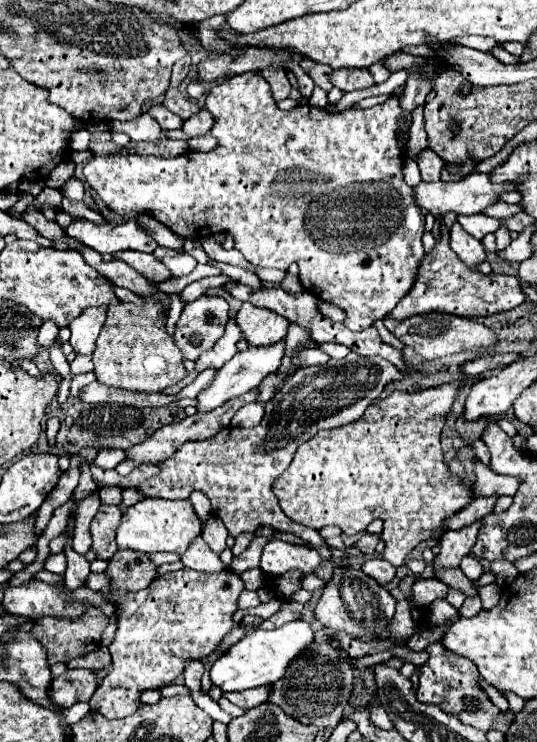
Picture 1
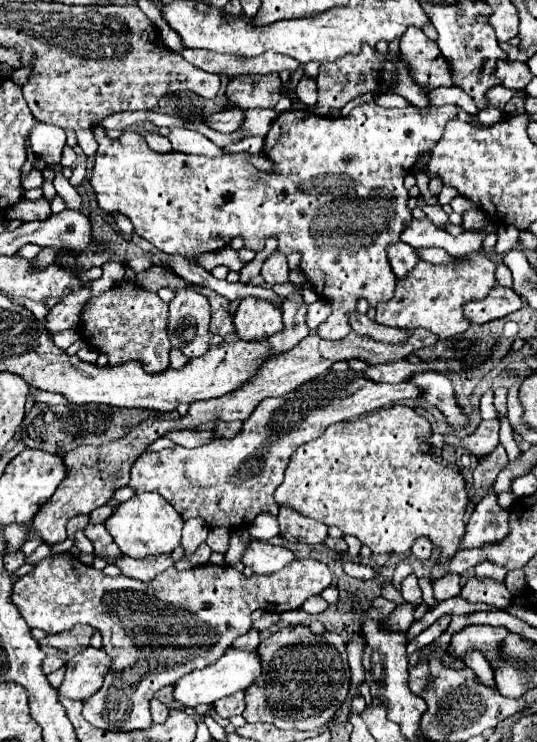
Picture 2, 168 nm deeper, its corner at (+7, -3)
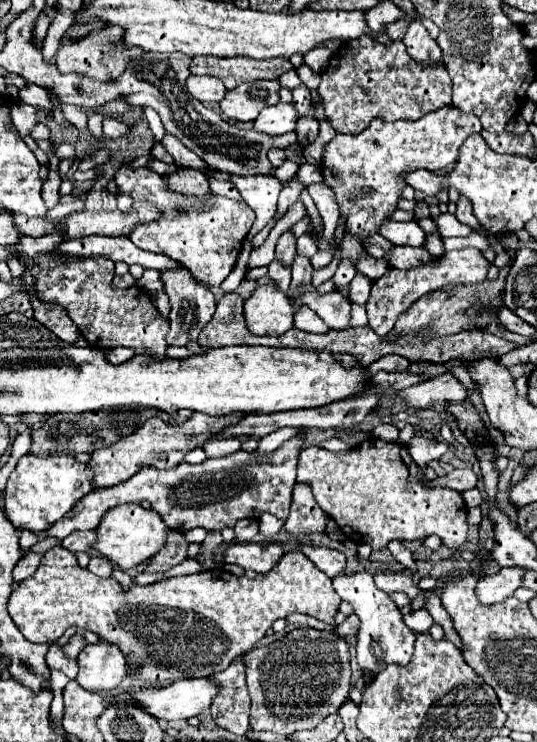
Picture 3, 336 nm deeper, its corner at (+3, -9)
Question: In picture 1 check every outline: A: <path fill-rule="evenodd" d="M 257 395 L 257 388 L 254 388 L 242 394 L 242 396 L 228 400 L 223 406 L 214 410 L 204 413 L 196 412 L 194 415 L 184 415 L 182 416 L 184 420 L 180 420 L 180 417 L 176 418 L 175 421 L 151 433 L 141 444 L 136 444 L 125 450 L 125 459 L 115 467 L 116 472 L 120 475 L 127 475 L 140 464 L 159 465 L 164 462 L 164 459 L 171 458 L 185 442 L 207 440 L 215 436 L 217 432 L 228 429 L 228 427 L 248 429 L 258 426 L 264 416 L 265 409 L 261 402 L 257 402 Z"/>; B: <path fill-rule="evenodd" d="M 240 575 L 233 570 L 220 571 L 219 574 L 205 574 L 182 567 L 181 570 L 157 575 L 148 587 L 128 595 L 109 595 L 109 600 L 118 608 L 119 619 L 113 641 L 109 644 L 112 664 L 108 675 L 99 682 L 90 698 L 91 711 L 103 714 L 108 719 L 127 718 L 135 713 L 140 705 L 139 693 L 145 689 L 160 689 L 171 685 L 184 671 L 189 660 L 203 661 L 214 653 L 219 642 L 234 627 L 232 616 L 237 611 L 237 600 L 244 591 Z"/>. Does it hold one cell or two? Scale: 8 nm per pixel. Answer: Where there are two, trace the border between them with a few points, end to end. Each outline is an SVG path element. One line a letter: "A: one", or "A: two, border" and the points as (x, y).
A: two, border (256, 402), (253, 401), (245, 404), (231, 418), (230, 426)
B: one

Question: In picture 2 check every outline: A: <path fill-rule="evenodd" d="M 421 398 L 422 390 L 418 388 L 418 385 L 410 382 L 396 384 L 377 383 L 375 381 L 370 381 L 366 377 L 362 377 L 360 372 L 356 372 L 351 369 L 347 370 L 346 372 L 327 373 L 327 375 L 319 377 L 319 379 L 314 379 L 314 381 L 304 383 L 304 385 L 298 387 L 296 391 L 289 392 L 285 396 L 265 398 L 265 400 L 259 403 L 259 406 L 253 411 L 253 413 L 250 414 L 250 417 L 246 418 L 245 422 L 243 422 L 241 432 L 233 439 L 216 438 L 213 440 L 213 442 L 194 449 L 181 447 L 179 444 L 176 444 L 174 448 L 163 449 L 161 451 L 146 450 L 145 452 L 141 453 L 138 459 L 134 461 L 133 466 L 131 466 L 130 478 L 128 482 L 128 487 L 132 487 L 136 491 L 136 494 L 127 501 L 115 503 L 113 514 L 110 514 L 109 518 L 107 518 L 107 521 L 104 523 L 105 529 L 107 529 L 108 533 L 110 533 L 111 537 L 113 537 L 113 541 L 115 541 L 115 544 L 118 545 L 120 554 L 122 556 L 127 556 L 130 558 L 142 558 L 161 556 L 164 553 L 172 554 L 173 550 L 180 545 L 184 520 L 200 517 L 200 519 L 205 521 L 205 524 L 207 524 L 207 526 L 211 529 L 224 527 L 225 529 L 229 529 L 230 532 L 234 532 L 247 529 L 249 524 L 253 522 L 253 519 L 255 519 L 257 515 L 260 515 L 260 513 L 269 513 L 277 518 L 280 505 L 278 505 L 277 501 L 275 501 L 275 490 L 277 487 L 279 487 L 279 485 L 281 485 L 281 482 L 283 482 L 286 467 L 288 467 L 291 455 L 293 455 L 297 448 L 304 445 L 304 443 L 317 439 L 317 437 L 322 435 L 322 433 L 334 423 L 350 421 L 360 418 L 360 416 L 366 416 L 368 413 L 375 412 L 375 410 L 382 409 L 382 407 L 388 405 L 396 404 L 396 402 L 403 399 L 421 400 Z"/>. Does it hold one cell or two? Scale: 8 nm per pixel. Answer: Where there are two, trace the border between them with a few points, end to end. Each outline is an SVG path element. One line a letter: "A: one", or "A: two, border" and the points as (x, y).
A: two, border (136, 493), (155, 491), (184, 519)

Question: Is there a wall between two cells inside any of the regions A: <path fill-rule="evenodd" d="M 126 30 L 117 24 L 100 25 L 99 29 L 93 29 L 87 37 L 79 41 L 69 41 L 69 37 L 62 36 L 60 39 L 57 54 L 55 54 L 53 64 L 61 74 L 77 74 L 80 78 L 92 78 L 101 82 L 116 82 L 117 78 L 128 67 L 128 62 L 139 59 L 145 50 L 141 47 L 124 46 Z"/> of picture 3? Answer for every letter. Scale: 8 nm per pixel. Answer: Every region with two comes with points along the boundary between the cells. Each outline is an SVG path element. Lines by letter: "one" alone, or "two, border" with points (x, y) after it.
A: one

